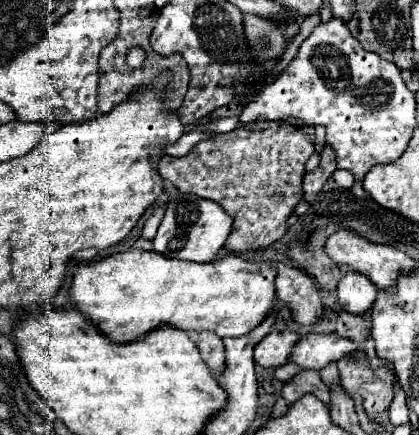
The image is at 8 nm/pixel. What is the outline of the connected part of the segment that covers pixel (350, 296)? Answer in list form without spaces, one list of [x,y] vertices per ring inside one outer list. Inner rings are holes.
[[[348,273],[338,285],[340,305],[352,315],[364,315],[366,311],[370,311],[376,301],[376,293],[376,285],[372,285],[372,281],[368,281],[368,277],[362,277],[360,273]]]

